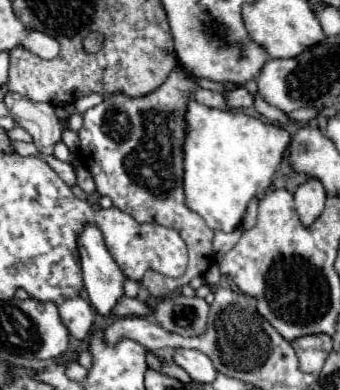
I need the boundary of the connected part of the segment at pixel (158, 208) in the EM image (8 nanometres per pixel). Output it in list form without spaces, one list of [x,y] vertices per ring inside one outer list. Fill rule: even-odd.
[[[178,65],[168,79],[154,91],[142,97],[128,97],[124,93],[112,93],[100,105],[84,113],[84,125],[78,131],[80,147],[78,159],[96,183],[100,195],[112,199],[112,205],[128,213],[138,223],[158,223],[176,229],[188,245],[190,261],[182,277],[170,279],[156,271],[148,271],[142,285],[160,299],[170,297],[174,291],[190,283],[192,277],[202,275],[214,263],[212,237],[214,231],[206,221],[190,211],[184,203],[184,139],[186,139],[186,111],[188,103],[194,99],[194,91],[200,85],[196,77]],[[126,129],[126,131],[112,131]]]

